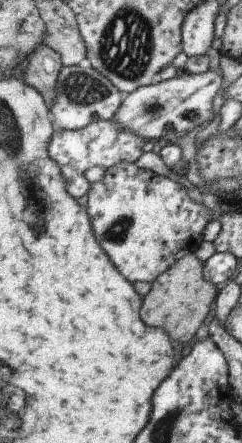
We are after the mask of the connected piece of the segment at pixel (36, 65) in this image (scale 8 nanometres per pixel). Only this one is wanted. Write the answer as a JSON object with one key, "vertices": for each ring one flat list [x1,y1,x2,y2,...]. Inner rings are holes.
{"vertices":[[46,44,39,46,35,54,28,58,25,82,43,94,50,109,53,108,59,94,57,83,63,67,61,54]]}

